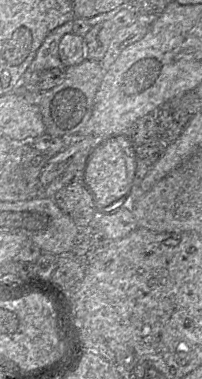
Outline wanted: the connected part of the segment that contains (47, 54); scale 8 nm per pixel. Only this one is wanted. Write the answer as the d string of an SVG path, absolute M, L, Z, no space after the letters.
M73 21L55 28L44 39L36 56L28 67L28 74L35 71L46 71L53 68L66 69L59 57L59 43L62 37L73 33Z

